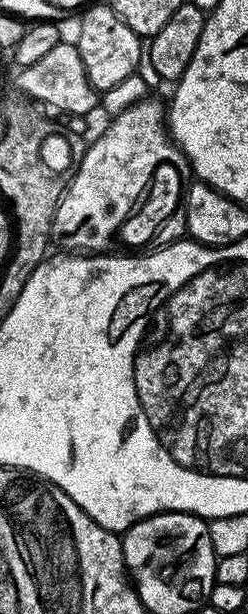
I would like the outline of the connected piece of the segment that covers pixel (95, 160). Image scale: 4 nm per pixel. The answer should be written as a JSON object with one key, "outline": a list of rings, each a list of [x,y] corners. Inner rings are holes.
{"outline":[[[146,97],[113,116],[109,122],[104,133],[87,146],[58,203],[51,240],[61,250],[70,253],[107,250],[112,235],[119,232],[145,196],[155,166],[165,161],[180,168],[185,166],[185,156],[168,134],[163,102]]]}

